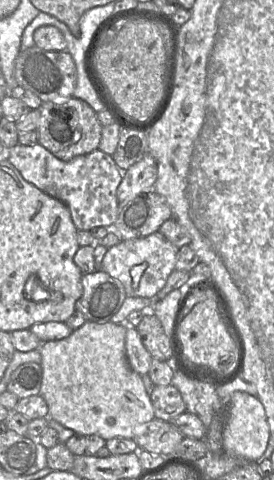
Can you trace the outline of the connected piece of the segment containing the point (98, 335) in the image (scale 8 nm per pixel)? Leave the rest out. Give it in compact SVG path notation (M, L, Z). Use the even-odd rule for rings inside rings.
M86 321L66 338L41 343L42 383L39 395L47 403L48 419L55 420L77 434L98 435L106 441L114 437L134 439L139 429L155 418L142 376L130 367L126 357L126 331L126 324Z

